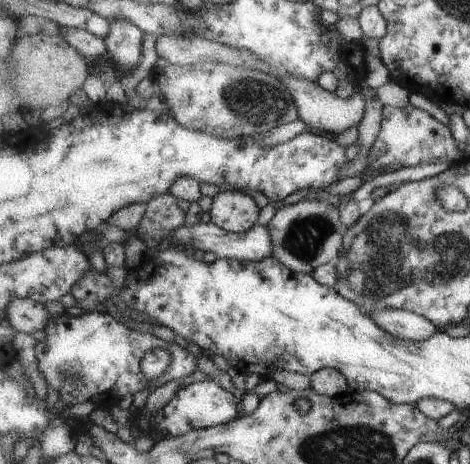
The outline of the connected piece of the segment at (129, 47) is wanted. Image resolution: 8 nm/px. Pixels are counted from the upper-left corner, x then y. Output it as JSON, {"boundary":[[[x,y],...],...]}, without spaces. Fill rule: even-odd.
{"boundary":[[[109,18],[112,26],[106,37],[108,55],[127,76],[139,64],[142,56],[144,31],[125,18]]]}

